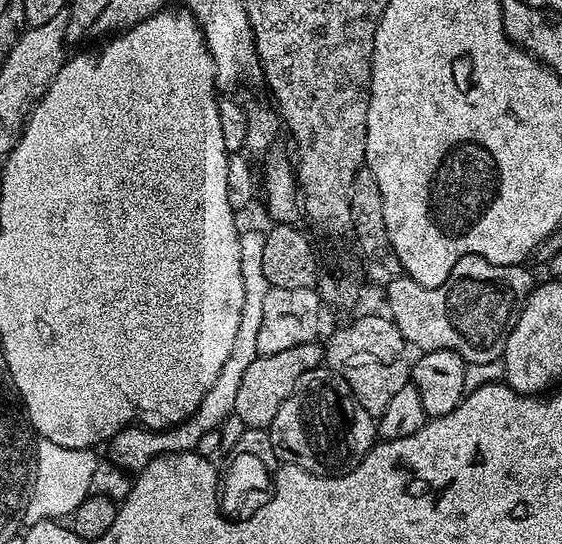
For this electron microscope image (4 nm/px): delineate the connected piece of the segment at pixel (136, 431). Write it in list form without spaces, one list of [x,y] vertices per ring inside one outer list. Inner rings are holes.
[[[244,228],[240,233],[240,253],[242,254],[242,286],[246,290],[246,298],[242,306],[242,322],[238,322],[238,338],[234,338],[234,350],[230,358],[226,358],[226,366],[222,366],[222,374],[214,381],[214,386],[206,390],[206,398],[202,398],[202,406],[194,410],[188,420],[174,428],[157,430],[143,426],[129,426],[118,430],[106,445],[107,459],[128,474],[135,474],[149,464],[155,456],[163,456],[166,452],[191,452],[199,449],[200,443],[208,435],[215,433],[228,416],[233,415],[234,398],[238,398],[238,385],[242,383],[242,374],[246,374],[246,366],[254,362],[258,355],[258,330],[262,327],[262,302],[266,302],[266,294],[270,285],[266,282],[266,273],[262,270],[262,246],[266,246],[266,238],[261,229]]]

